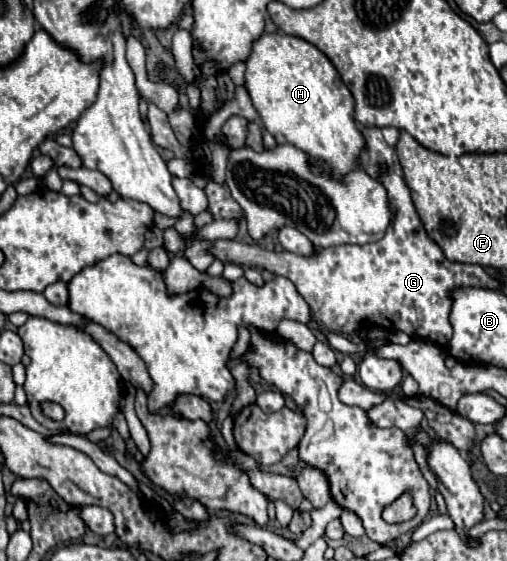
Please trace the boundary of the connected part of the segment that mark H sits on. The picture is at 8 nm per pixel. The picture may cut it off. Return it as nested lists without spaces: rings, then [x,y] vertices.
[[[263,34],[255,44],[247,58],[245,70],[245,86],[251,94],[253,106],[261,116],[261,122],[269,134],[277,140],[277,144],[293,144],[309,156],[311,172],[323,174],[331,172],[331,178],[343,180],[351,170],[357,168],[357,160],[361,152],[367,148],[361,130],[353,118],[353,96],[345,82],[341,80],[335,66],[329,62],[321,50],[313,44],[305,42],[297,36],[287,34]]]

